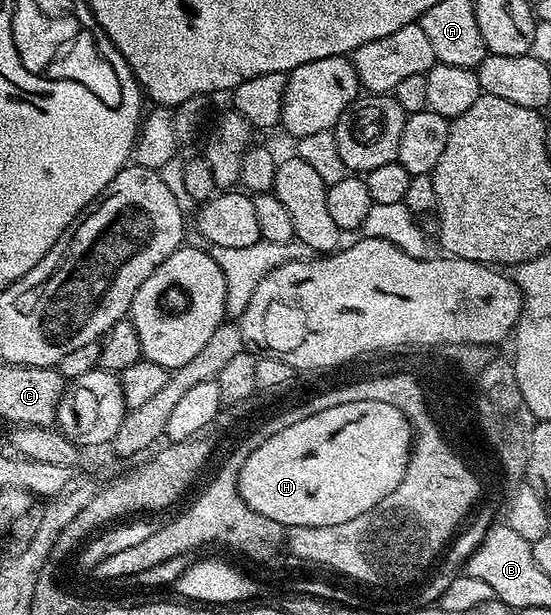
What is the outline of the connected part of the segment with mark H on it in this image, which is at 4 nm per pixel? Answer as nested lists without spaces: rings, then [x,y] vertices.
[[[385,401],[338,403],[338,407],[326,407],[326,411],[318,411],[314,415],[310,415],[306,419],[302,419],[282,431],[278,431],[278,435],[274,435],[262,442],[247,457],[244,465],[240,468],[240,476],[238,478],[240,496],[243,497],[245,503],[251,509],[258,511],[266,519],[274,519],[285,527],[295,527],[297,525],[302,527],[330,527],[338,523],[346,523],[346,519],[354,519],[354,515],[362,515],[362,511],[370,511],[370,507],[374,507],[379,501],[386,499],[386,495],[390,495],[390,491],[394,491],[394,487],[398,487],[398,483],[402,483],[413,448],[414,434],[412,426],[408,418],[404,416],[404,412],[398,407],[394,407]]]

